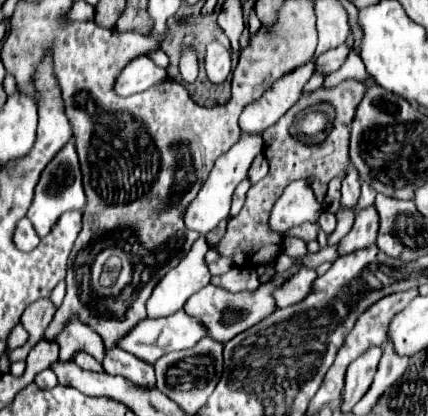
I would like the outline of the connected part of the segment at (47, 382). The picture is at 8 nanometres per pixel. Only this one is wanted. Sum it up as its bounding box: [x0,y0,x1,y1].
[35,369,57,389]

